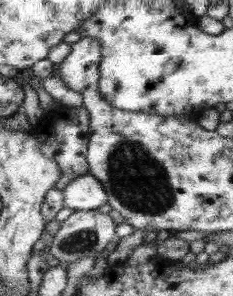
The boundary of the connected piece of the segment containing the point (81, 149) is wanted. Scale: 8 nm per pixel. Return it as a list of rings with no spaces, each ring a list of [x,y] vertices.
[[[57,103],[56,108],[49,114],[43,114],[43,120],[39,126],[31,126],[31,135],[35,135],[39,142],[39,149],[47,159],[52,159],[61,170],[60,178],[55,187],[52,187],[45,196],[41,206],[41,213],[47,222],[55,219],[55,215],[60,209],[65,207],[63,190],[68,183],[75,178],[89,173],[88,161],[85,159],[89,139],[89,112],[83,107],[67,107]]]

